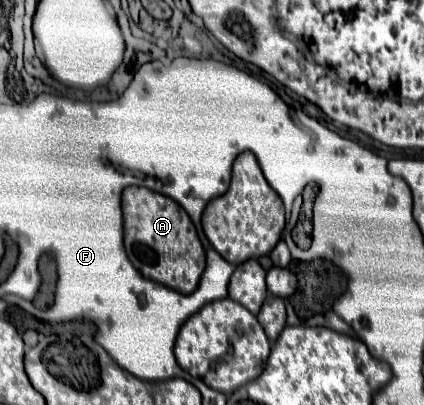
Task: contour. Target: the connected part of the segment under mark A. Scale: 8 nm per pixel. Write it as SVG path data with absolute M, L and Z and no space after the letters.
M127 186L121 198L125 250L131 264L149 280L191 294L205 270L205 252L189 214L171 198L141 186Z

